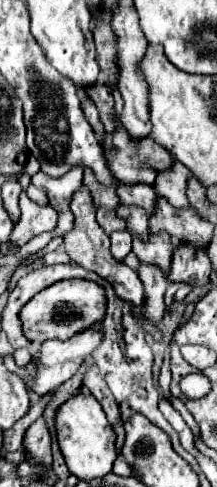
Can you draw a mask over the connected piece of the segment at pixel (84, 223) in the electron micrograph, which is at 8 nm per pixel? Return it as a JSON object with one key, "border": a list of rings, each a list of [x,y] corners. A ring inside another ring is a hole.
{"border":[[[82,185],[74,195],[72,195],[72,201],[70,201],[70,211],[74,213],[74,227],[70,231],[70,235],[64,237],[64,249],[66,253],[70,255],[70,259],[78,265],[82,265],[84,269],[88,271],[94,271],[98,273],[102,279],[110,281],[114,285],[114,291],[120,295],[120,299],[126,299],[130,303],[134,303],[136,307],[144,307],[144,285],[138,277],[138,273],[134,269],[130,269],[128,265],[116,261],[112,255],[110,255],[110,239],[108,235],[112,231],[122,231],[126,229],[126,221],[120,219],[114,211],[110,209],[104,209],[104,207],[98,207],[98,223],[96,223],[96,207],[94,207],[94,201],[92,201],[92,195],[90,195],[90,189],[86,185]]]}

